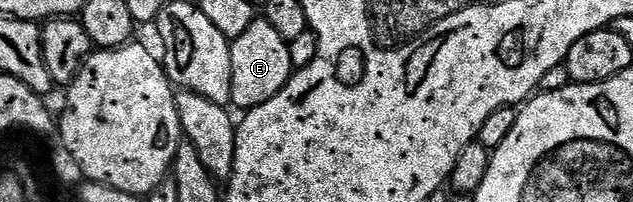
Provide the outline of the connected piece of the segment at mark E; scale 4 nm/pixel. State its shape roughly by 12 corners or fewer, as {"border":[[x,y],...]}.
{"border":[[255,18],[231,41],[231,104],[263,106],[294,74],[289,41]]}

